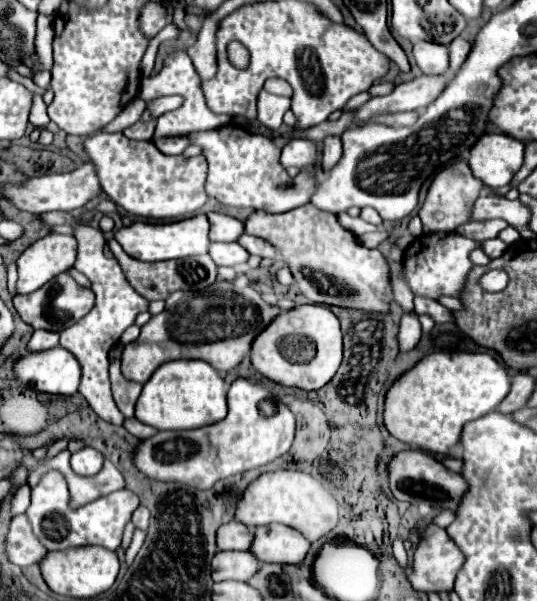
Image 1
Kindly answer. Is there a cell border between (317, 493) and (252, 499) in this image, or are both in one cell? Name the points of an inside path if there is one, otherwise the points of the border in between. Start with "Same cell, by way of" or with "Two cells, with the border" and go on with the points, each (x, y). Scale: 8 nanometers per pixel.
Same cell, by way of (285, 484)

